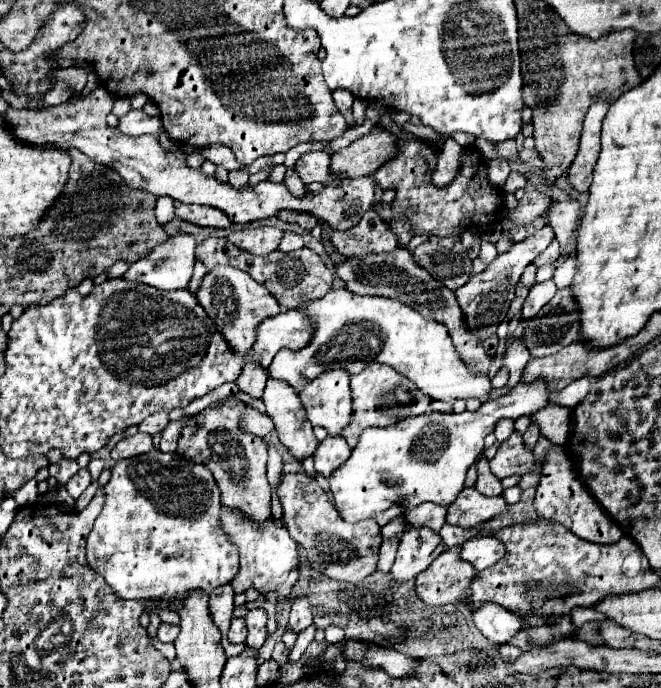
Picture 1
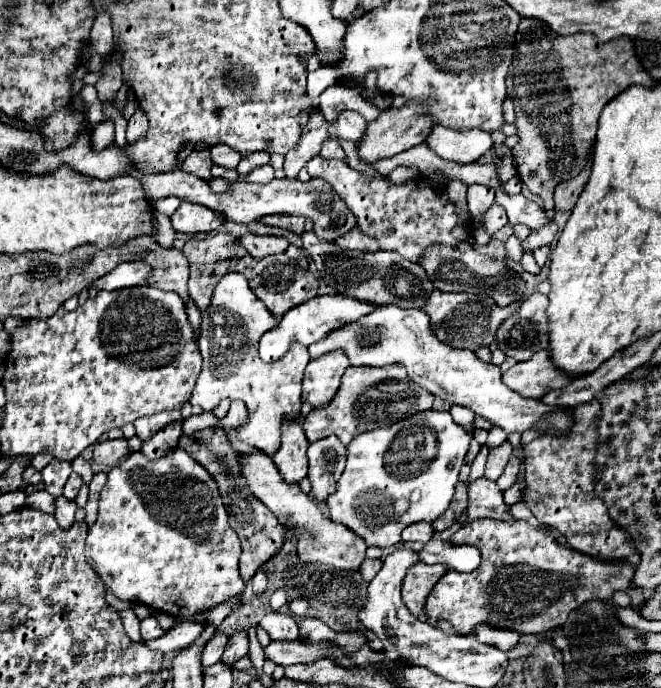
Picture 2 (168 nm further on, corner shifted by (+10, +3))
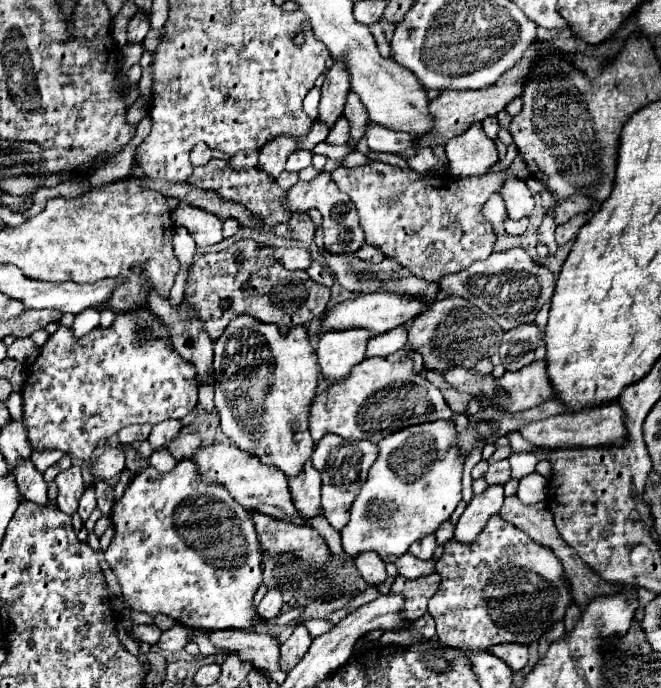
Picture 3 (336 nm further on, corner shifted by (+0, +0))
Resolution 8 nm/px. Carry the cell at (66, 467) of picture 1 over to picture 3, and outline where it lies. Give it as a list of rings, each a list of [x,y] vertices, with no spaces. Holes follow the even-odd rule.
[[[78,466],[66,468],[54,478],[54,482],[58,486],[58,498],[56,498],[58,508],[66,514],[74,514],[78,508],[78,500],[84,492],[84,480],[80,474],[80,468]]]

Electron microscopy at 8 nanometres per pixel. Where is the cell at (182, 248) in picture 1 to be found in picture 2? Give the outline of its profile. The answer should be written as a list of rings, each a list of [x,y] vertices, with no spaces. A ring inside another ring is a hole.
[[[122,263],[114,271],[106,273],[104,277],[96,279],[90,287],[96,287],[98,291],[114,291],[124,287],[136,287],[146,281],[150,275],[150,267],[146,263]]]

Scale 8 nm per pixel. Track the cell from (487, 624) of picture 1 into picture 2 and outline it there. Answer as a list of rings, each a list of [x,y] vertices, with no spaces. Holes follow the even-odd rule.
[[[478,625],[476,629],[476,637],[478,641],[486,643],[486,645],[492,645],[492,647],[498,647],[502,651],[510,651],[516,643],[518,643],[518,633],[506,633],[504,629],[486,629],[486,625]]]

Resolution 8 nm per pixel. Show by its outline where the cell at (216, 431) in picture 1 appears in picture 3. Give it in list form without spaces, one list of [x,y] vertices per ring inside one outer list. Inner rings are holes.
[[[248,512],[248,514],[252,516],[252,522],[256,526],[260,546],[268,556],[290,552],[302,560],[316,564],[330,560],[330,550],[326,542],[312,526],[308,524],[296,526],[292,522],[280,522],[260,512]]]

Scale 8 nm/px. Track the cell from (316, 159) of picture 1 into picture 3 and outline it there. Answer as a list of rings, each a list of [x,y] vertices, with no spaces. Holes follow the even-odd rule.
[[[516,154],[514,162],[500,172],[492,172],[486,176],[474,176],[474,178],[464,178],[456,180],[450,174],[418,174],[414,170],[402,170],[392,164],[384,162],[372,162],[364,168],[336,168],[332,170],[332,180],[340,188],[340,192],[348,194],[350,200],[356,204],[358,216],[360,216],[360,226],[366,234],[366,242],[378,246],[384,256],[398,260],[402,266],[406,266],[412,274],[428,280],[428,282],[438,282],[446,274],[460,272],[468,268],[474,260],[488,258],[492,254],[494,246],[494,232],[490,224],[482,216],[482,204],[490,198],[490,194],[500,192],[504,186],[504,180],[508,174],[522,178],[526,174],[526,164],[520,154]]]

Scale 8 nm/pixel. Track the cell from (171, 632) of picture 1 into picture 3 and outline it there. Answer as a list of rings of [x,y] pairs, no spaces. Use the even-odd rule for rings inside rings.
[[[142,624],[142,626],[134,626],[132,628],[134,636],[140,640],[140,642],[148,642],[148,644],[156,644],[162,636],[162,630],[156,626],[156,624]]]

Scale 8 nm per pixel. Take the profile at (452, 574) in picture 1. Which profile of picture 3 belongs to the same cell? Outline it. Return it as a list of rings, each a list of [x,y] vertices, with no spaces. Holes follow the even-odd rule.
[[[432,572],[424,578],[416,578],[416,580],[398,576],[392,584],[392,590],[404,594],[404,598],[406,598],[404,616],[408,620],[418,620],[426,614],[426,602],[434,596],[438,586],[440,586],[440,574]]]

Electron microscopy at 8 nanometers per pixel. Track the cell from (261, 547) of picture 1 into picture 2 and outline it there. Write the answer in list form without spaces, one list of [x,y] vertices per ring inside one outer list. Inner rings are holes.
[[[258,571],[258,573],[252,577],[252,589],[254,589],[254,595],[260,597],[260,595],[266,591],[266,585],[268,585],[266,573],[264,573],[264,571]]]

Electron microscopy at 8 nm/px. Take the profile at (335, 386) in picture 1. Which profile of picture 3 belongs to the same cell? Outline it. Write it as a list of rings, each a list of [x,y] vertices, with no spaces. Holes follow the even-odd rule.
[[[346,330],[326,332],[318,344],[318,362],[326,380],[332,384],[342,382],[350,376],[352,368],[364,360],[366,344],[370,340],[368,330]]]

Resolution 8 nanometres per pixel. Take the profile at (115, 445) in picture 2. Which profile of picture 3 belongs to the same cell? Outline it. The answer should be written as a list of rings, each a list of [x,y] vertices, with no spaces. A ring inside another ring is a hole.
[[[106,448],[102,452],[102,456],[96,460],[92,472],[94,472],[94,476],[98,476],[102,480],[108,480],[108,478],[120,474],[126,468],[124,460],[126,458],[124,458],[124,452],[120,448]]]

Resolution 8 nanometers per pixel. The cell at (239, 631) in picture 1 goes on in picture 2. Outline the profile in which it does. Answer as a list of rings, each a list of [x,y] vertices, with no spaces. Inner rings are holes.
[[[216,633],[216,635],[208,641],[208,645],[204,647],[204,651],[202,651],[202,655],[200,655],[202,667],[210,667],[210,665],[214,665],[214,663],[220,661],[220,657],[222,657],[222,653],[224,653],[224,647],[226,647],[226,641],[228,641],[228,637],[226,637],[224,633]]]

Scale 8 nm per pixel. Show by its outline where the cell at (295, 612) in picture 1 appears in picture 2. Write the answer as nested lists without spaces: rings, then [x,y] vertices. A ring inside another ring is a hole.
[[[268,613],[266,617],[262,617],[260,627],[270,635],[270,639],[278,639],[278,641],[296,641],[298,637],[298,625],[296,619],[292,615],[286,613]]]

